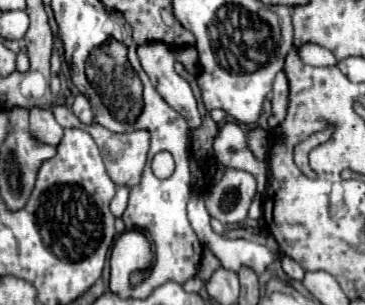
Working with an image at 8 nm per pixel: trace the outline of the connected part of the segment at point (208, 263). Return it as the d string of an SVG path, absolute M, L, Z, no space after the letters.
M205 249L203 259L201 259L201 267L199 267L199 277L201 277L201 279L209 279L219 267L221 267L221 265L219 265L217 257L215 257L209 249Z

